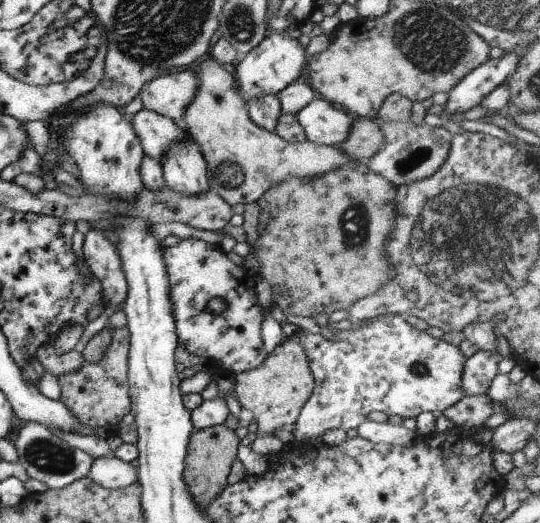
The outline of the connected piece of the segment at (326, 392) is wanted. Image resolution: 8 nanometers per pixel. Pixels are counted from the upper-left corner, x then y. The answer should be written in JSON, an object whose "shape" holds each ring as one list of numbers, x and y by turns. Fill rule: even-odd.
{"shape":[[381,313,378,319,373,319,366,327,353,331,342,330,334,336,334,341,319,334,294,336,305,351,314,378,312,393,300,409,294,427,290,428,297,443,315,444,317,437,330,429,357,429,371,411,399,415,402,419,415,418,418,413,439,415,464,397,461,375,466,358,459,346,444,341,442,337,433,338,424,330,414,329,402,313]]}

